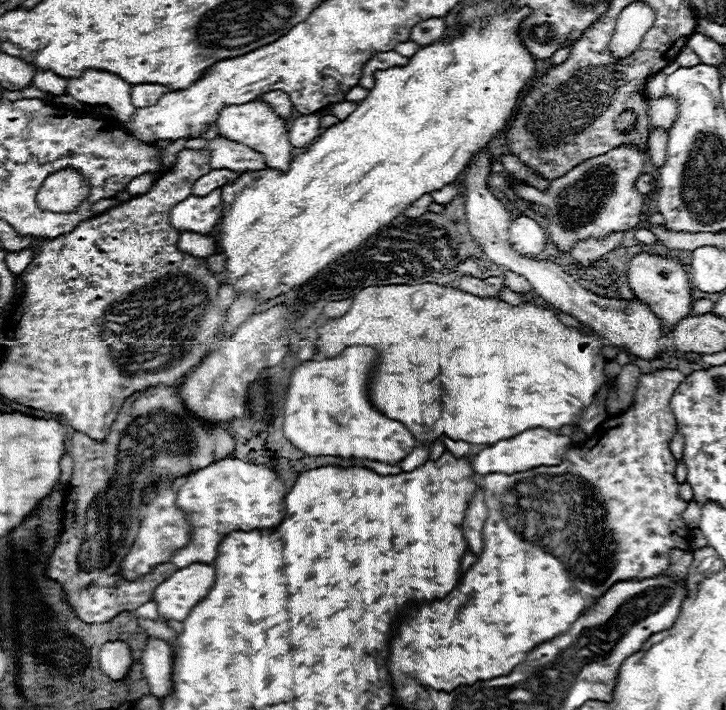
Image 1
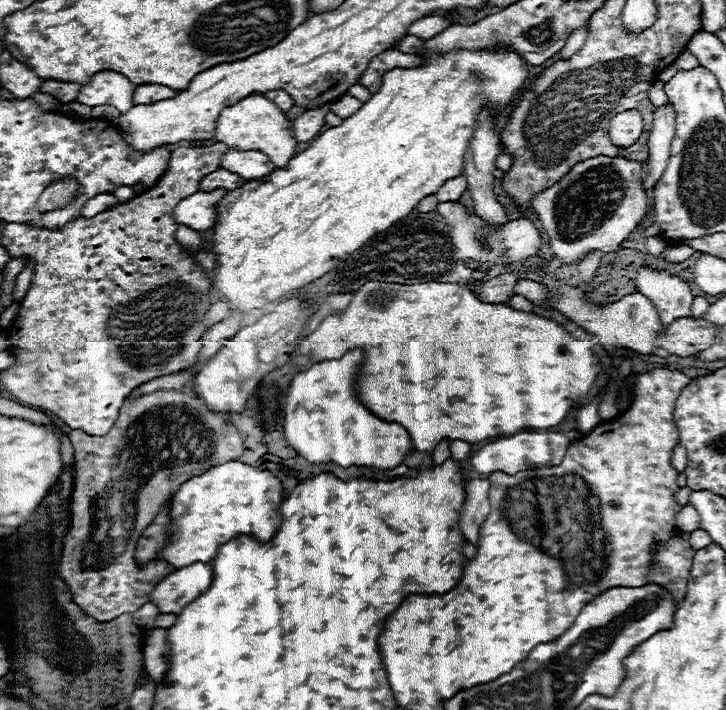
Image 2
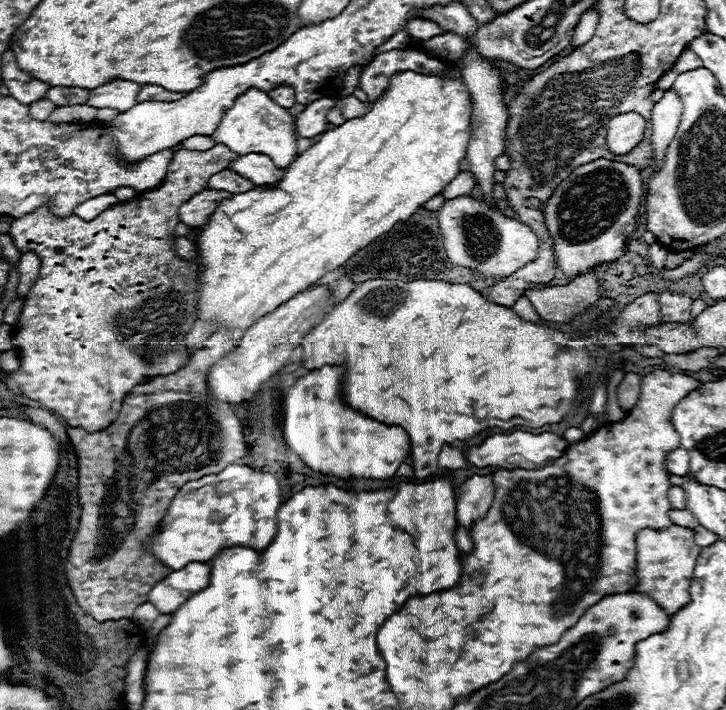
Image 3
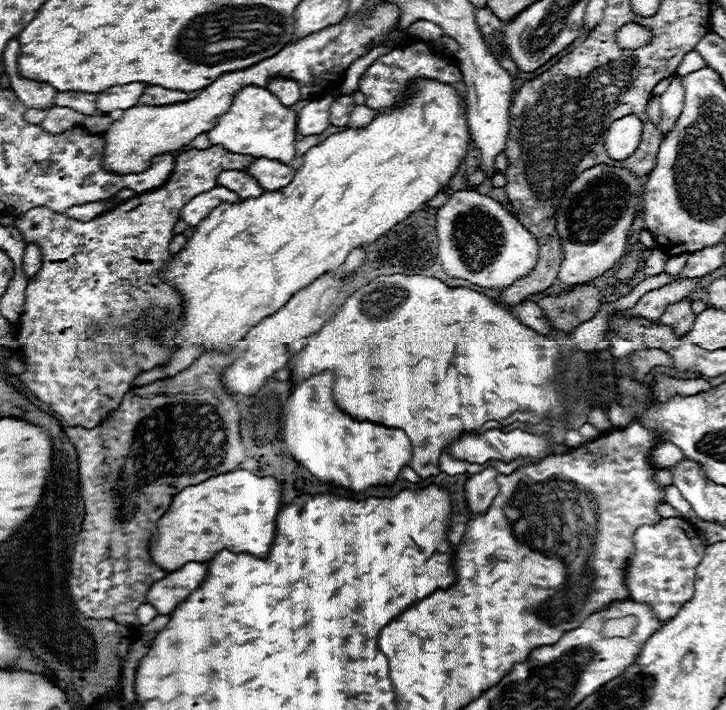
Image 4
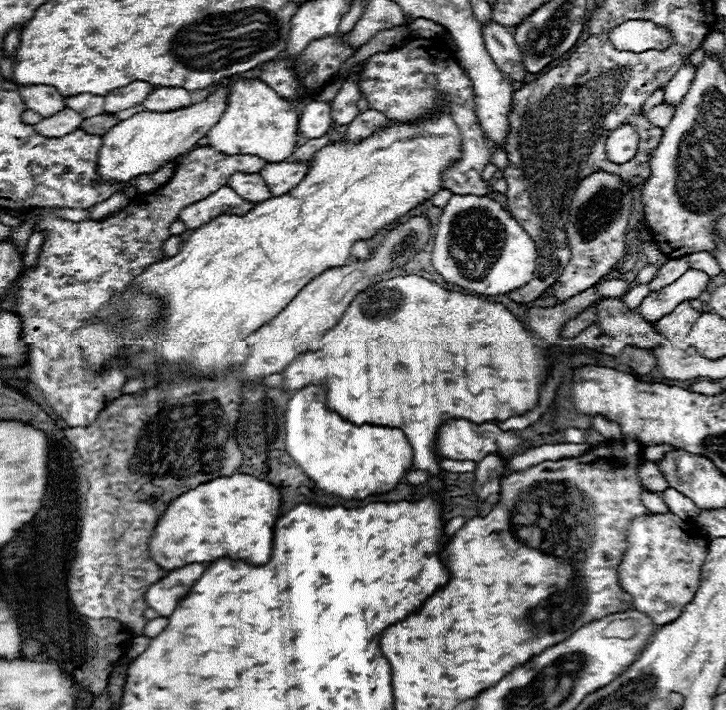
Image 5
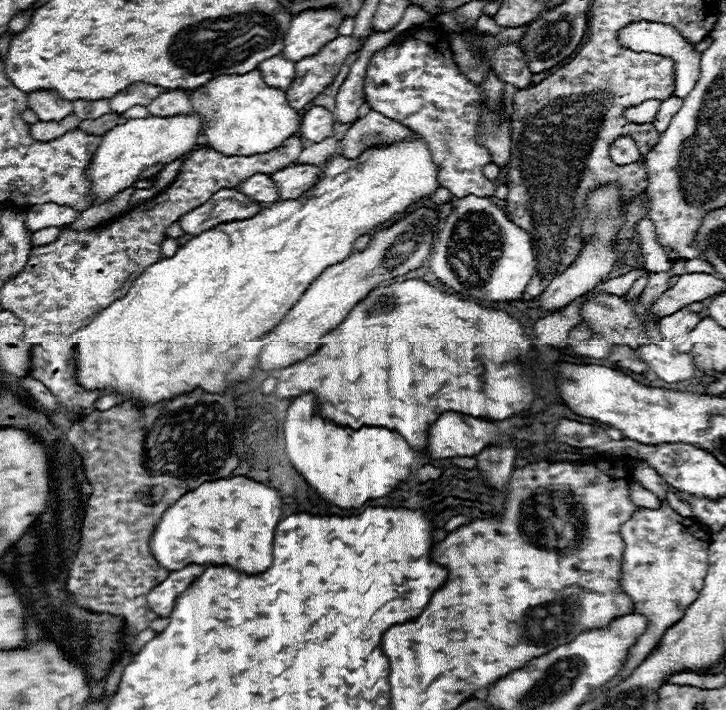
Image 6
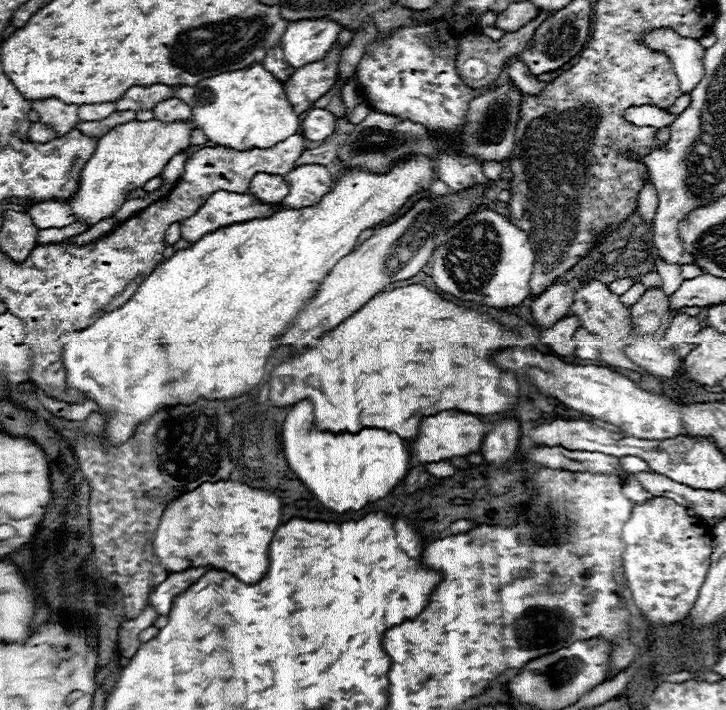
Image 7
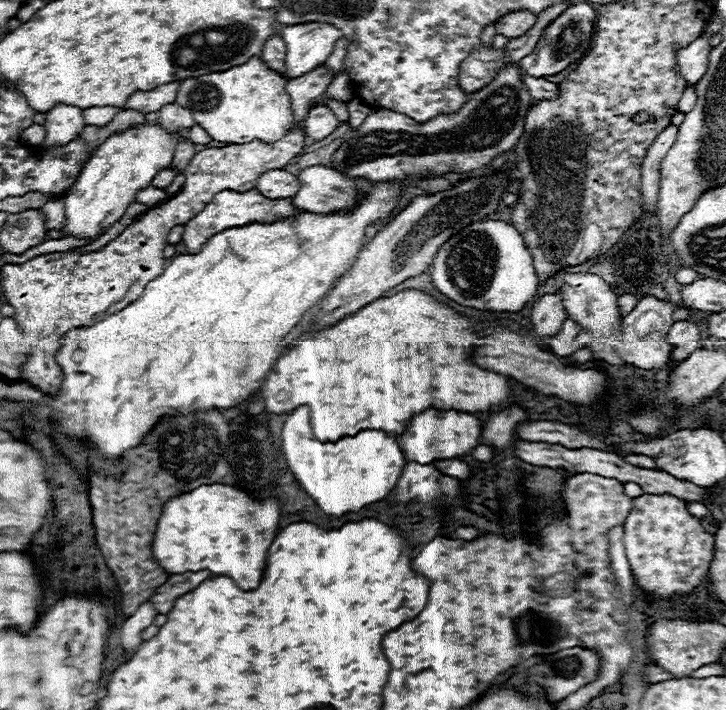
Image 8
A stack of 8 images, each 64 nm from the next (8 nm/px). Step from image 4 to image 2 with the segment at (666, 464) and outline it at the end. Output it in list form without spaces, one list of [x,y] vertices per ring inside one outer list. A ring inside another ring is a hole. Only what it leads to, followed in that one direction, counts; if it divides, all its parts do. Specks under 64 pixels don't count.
[[[678,444],[672,452],[672,466],[678,470],[678,472],[684,472],[686,466],[688,466],[688,456],[686,456],[686,450],[682,444]]]

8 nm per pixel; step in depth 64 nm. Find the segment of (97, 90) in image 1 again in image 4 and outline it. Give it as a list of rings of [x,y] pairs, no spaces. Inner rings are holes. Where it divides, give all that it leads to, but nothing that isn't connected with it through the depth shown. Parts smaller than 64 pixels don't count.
[[[144,82],[112,86],[110,90],[98,94],[98,110],[104,114],[108,114],[112,110],[128,110],[140,102],[140,96],[144,94],[146,86],[148,84],[144,84]]]

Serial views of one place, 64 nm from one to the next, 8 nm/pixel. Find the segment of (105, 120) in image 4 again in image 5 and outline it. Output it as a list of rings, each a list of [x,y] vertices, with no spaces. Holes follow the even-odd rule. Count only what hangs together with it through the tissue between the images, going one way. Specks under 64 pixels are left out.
[[[102,114],[98,118],[84,118],[80,128],[88,134],[98,134],[98,136],[104,136],[112,126],[116,126],[120,120],[114,116],[114,114]]]

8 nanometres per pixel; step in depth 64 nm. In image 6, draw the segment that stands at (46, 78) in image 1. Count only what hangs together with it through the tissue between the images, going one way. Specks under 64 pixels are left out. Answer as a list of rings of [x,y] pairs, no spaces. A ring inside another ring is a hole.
[[[98,100],[98,102],[72,102],[74,104],[74,112],[80,120],[96,120],[104,114],[110,114],[110,102],[108,100]]]

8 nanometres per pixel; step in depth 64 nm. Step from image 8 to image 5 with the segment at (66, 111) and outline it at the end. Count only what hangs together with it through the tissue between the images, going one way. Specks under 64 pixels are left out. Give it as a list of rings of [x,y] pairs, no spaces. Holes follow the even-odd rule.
[[[18,86],[18,90],[26,102],[26,108],[38,112],[42,118],[54,116],[64,108],[68,108],[64,96],[58,94],[58,90],[54,90],[52,86],[26,86],[26,88]]]

